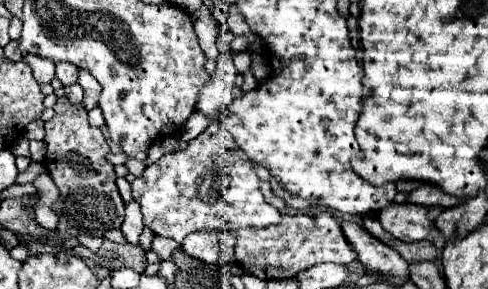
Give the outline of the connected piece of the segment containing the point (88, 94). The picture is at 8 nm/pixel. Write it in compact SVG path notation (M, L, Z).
M79 70L79 84L83 88L83 108L85 110L91 110L97 106L97 100L99 100L99 94L101 94L101 86L99 82L85 70Z

